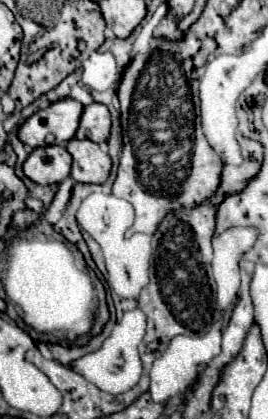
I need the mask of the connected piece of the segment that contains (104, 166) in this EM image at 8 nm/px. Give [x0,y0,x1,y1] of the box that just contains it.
[67,140,111,184]

